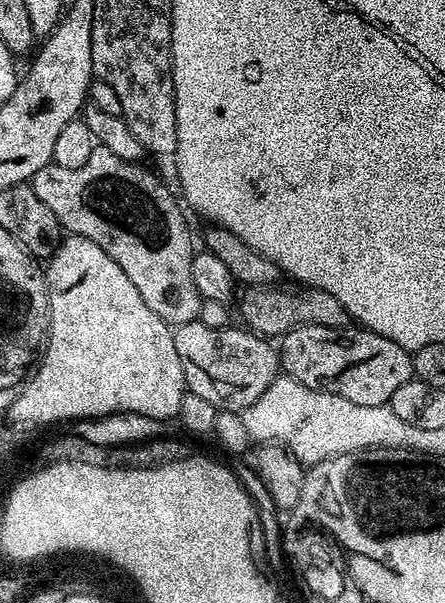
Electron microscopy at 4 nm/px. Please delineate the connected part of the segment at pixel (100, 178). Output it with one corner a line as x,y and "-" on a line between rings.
97,146
86,166
78,166
78,170
66,170
66,166
46,164
33,174
30,186
34,194
38,194
38,199
54,213
54,218
58,218
65,233
81,236
102,246
102,250
106,250
106,254
110,254
110,258
122,266
126,278
130,278
138,294
142,294
142,302
146,302
146,306
150,306
158,318
162,318
169,326
190,323
199,317
202,303
192,273
192,236
188,233
188,224
171,190
144,166
140,162
126,162
118,158
118,154
110,154
110,150

